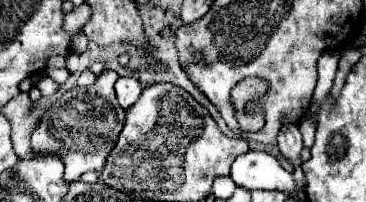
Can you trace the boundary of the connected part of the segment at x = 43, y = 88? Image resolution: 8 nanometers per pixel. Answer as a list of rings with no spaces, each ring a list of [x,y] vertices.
[[[43,75],[41,81],[37,83],[37,87],[39,87],[41,95],[53,95],[53,93],[59,89],[59,85],[57,85],[49,75]]]

